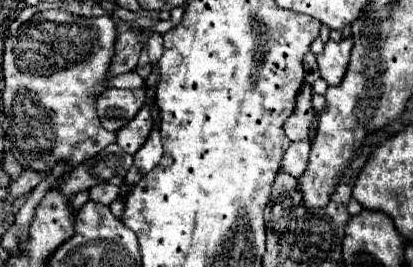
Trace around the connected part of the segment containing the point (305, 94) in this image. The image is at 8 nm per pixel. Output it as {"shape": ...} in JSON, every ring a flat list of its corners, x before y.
{"shape":[[304,84,296,98,296,108,284,124,284,132,290,140,310,140,310,128,316,122,312,108,312,86]]}

